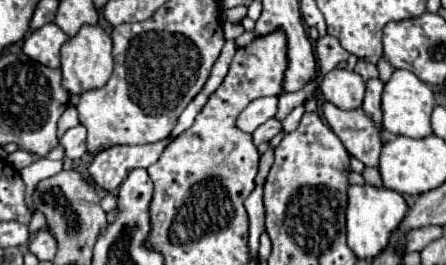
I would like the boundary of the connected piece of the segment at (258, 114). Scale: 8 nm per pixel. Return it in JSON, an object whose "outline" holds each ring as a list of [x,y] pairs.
{"outline":[[[263,96],[249,102],[249,106],[239,114],[237,126],[243,132],[249,132],[249,134],[255,132],[263,122],[267,122],[277,114],[277,102],[279,102],[277,96]]]}

